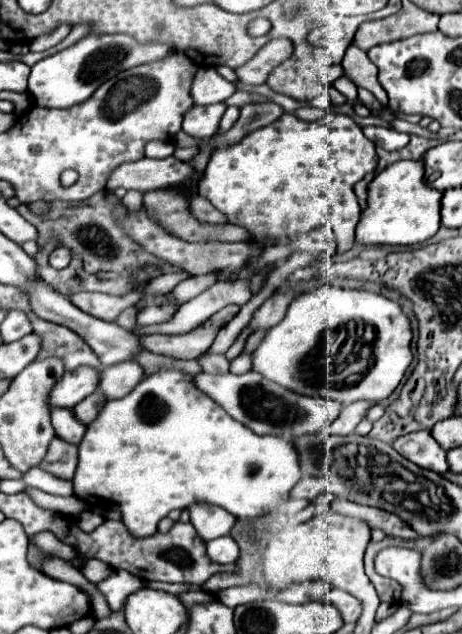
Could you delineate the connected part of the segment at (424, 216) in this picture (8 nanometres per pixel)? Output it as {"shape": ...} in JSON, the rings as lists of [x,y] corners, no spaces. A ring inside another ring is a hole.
{"shape":[[[399,160],[379,172],[369,184],[369,204],[361,214],[355,238],[361,244],[413,246],[429,240],[439,230],[441,192],[425,182],[421,160]]]}

